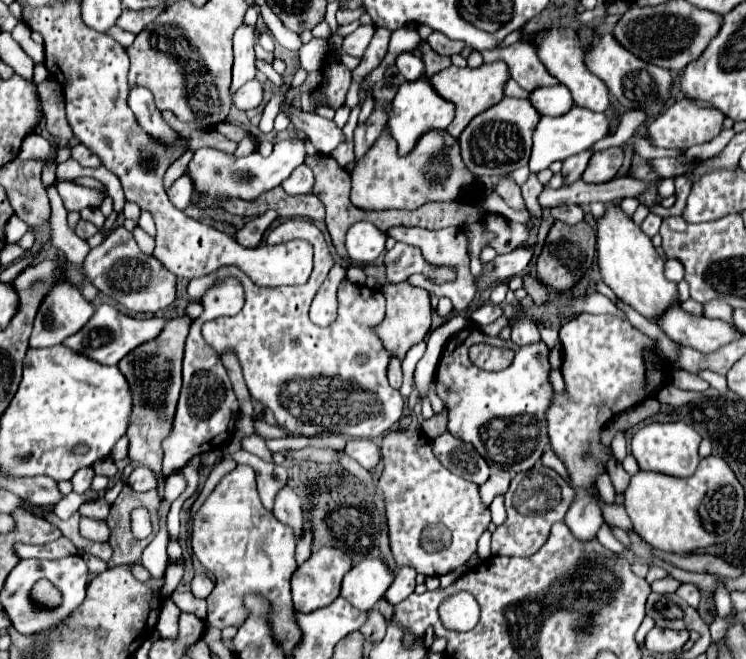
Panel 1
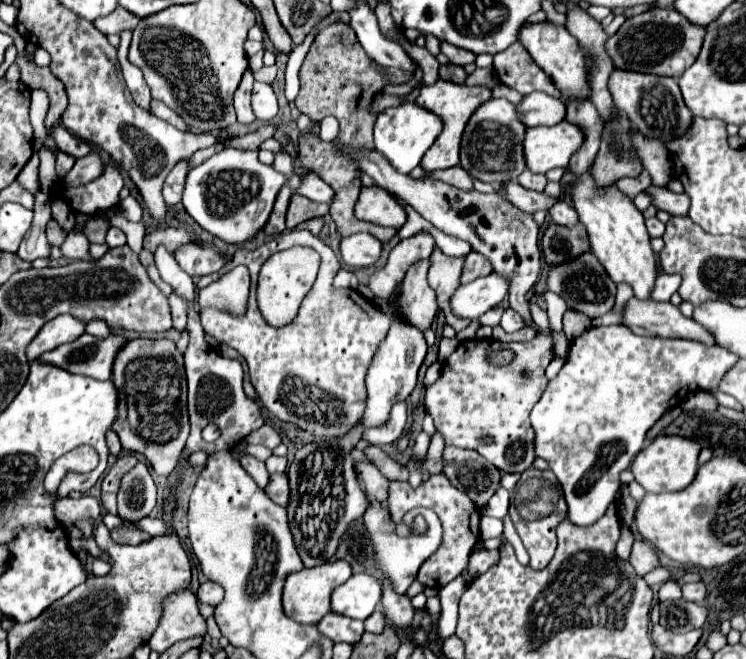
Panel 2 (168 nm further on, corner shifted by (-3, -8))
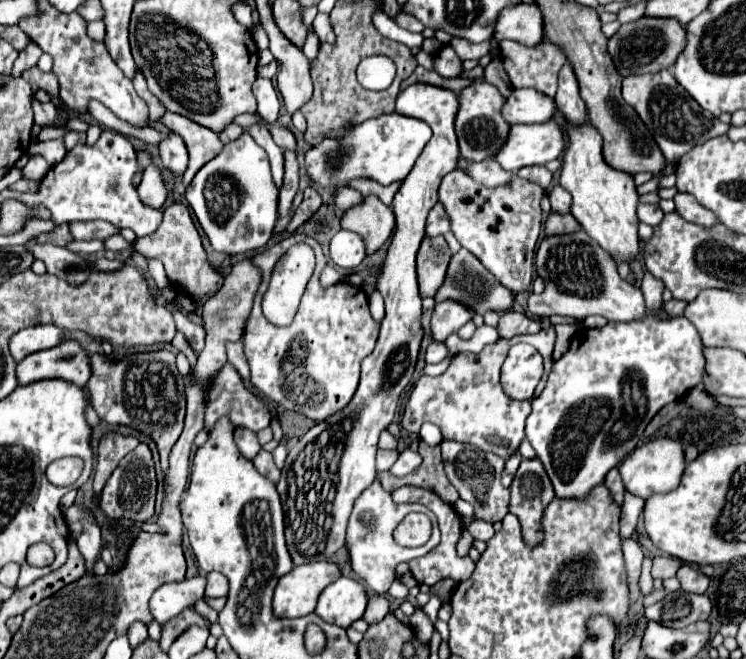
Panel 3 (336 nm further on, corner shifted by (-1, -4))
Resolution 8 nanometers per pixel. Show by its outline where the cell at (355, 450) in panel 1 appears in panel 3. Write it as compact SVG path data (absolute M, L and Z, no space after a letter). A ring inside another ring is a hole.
M404 449L398 457L398 461L390 467L390 473L396 475L396 477L406 477L410 475L418 465L422 463L422 457L410 449Z

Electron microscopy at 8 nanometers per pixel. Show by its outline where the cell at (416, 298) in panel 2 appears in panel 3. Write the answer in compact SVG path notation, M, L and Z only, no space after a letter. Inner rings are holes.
M444 237L424 239L418 251L418 289L420 297L434 297L436 291L442 287L446 277L448 263L452 253L444 241Z

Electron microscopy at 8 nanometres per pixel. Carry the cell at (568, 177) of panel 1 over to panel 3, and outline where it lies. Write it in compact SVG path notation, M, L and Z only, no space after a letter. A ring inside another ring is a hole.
M564 63L558 77L558 93L554 97L558 101L558 111L564 115L564 119L572 125L584 125L586 119L586 105L578 93L578 81L570 67L570 63Z

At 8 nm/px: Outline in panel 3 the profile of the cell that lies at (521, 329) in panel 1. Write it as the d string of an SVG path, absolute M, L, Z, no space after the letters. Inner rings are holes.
M460 169L450 171L438 187L438 201L446 209L454 237L464 249L474 253L482 265L514 295L528 291L534 279L534 255L542 223L542 193L544 189L540 185L520 179L518 175L508 187L490 189L478 185Z

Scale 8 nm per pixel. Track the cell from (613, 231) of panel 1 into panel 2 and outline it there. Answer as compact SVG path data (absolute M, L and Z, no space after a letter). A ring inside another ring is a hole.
M590 171L574 179L570 197L580 223L584 223L588 231L592 253L596 253L596 257L602 261L612 281L630 283L636 297L650 299L650 291L658 273L656 273L656 255L650 247L650 235L646 231L642 211L638 211L634 201L626 193L622 193L616 185L606 185L606 187L596 185Z

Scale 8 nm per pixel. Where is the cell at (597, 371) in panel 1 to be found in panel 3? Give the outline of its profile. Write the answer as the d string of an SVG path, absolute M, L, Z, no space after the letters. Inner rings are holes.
M646 271L640 289L648 309L646 319L632 323L606 323L598 329L578 329L578 335L572 337L566 355L554 363L544 391L532 399L532 413L526 421L526 439L544 463L556 497L588 497L596 485L604 483L606 473L612 467L618 467L624 457L638 447L650 419L664 405L678 401L688 389L702 383L706 357L698 331L686 317L660 321L657 312L662 306L662 293L666 287L658 281L658 277Z

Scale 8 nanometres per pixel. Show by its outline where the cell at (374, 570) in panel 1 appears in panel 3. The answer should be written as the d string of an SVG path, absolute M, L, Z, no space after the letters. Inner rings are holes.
M340 577L322 591L316 615L322 617L326 623L336 623L346 629L352 621L364 615L366 603L368 593L364 585L350 577Z

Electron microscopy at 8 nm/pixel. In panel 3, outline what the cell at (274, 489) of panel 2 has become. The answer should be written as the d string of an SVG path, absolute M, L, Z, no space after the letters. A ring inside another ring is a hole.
M260 451L260 453L258 453L258 457L254 459L254 467L256 467L268 481L278 483L278 479L280 479L280 469L274 465L274 459L272 459L272 455L270 455L268 451Z

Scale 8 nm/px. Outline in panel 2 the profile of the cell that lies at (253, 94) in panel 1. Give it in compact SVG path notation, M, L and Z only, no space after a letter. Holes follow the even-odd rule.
M254 81L254 91L252 91L252 109L260 121L272 121L278 113L278 101L268 83Z

